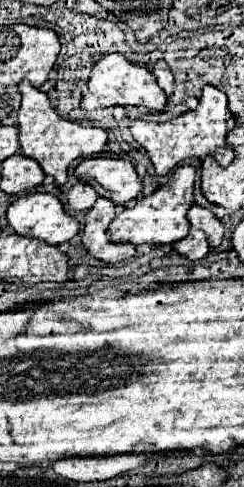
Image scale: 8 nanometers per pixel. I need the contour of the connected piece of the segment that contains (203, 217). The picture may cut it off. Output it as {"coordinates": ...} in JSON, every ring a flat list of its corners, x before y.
{"coordinates":[[194,204,188,210,188,222,190,222,192,228,198,228,198,230,202,230,208,236,208,242,210,242,212,248,220,246,220,242,224,238,224,226,210,210]]}

